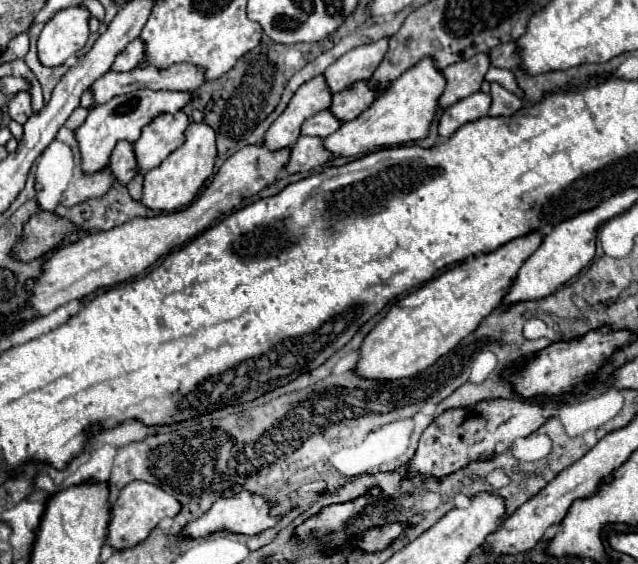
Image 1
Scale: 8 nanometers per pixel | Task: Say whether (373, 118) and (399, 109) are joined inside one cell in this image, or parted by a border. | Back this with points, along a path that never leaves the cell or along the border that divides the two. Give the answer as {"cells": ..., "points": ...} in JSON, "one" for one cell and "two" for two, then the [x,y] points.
{"cells":"one","points":[[381,108]]}

